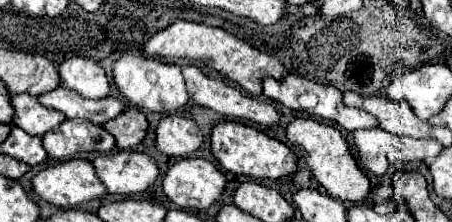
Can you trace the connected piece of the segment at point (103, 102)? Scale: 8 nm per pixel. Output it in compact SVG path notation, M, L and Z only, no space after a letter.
M59 85L57 89L43 93L37 97L43 107L55 109L63 113L67 119L83 119L93 125L103 125L109 119L115 119L121 111L125 111L125 103L113 97L103 97L103 99L85 99L79 93Z

